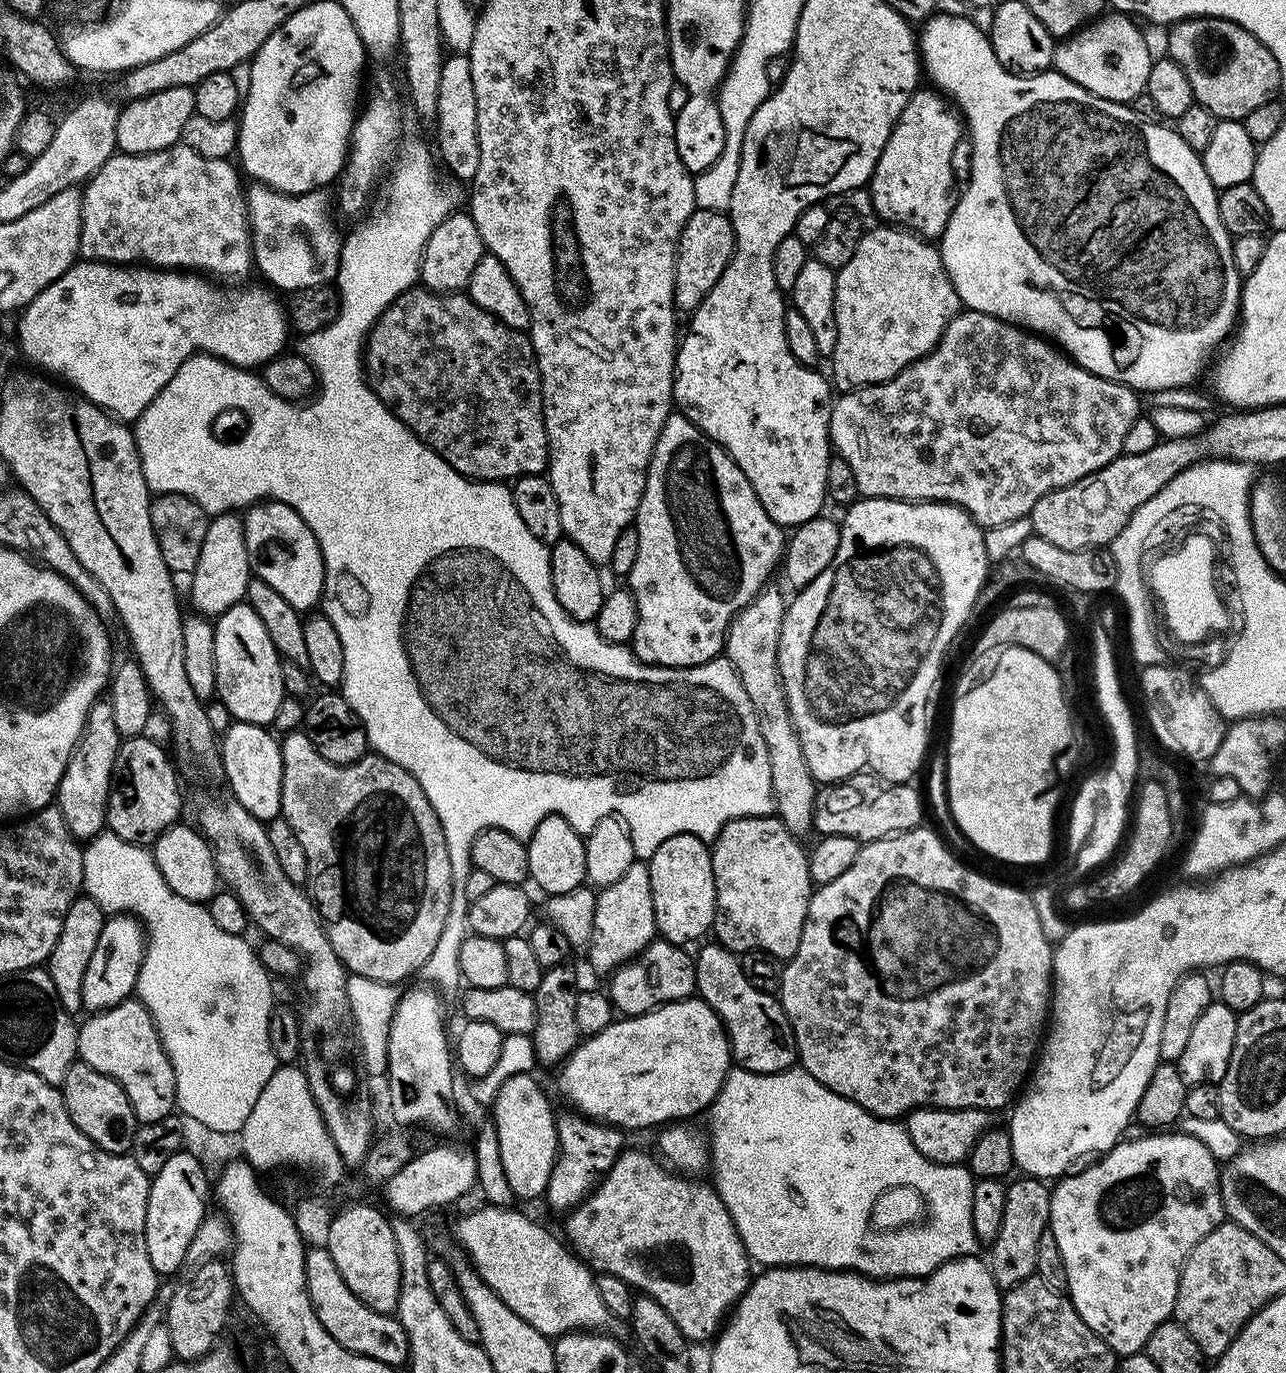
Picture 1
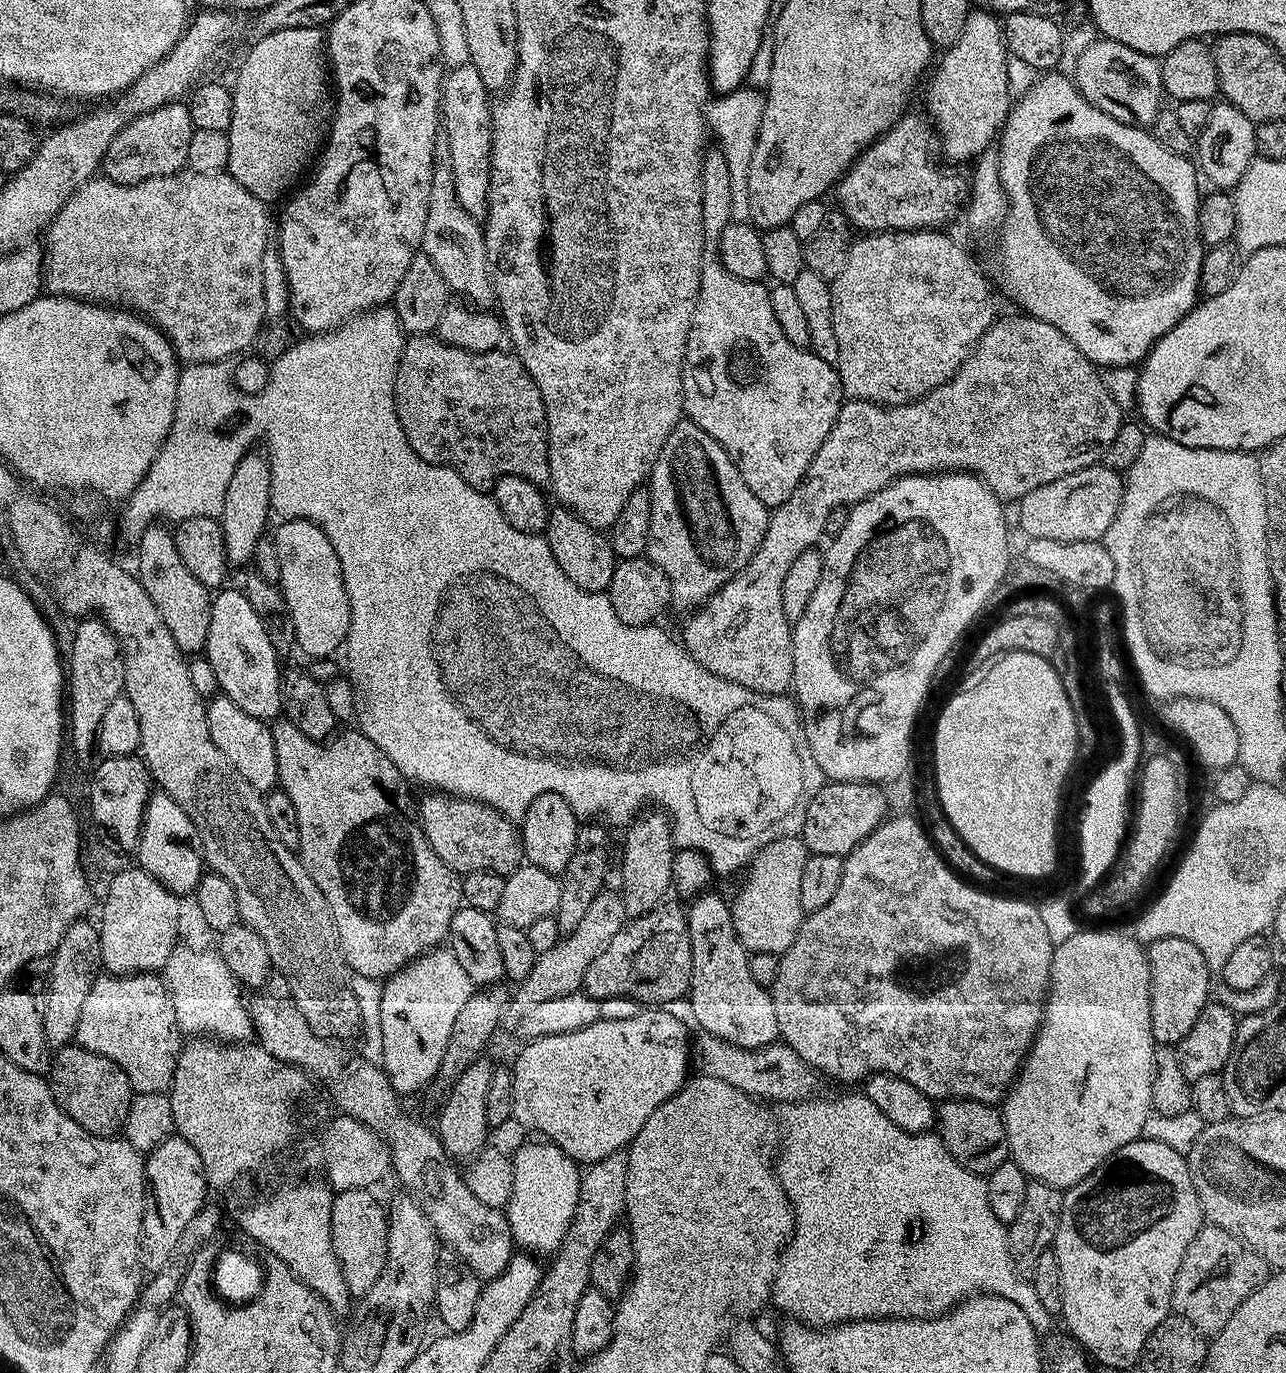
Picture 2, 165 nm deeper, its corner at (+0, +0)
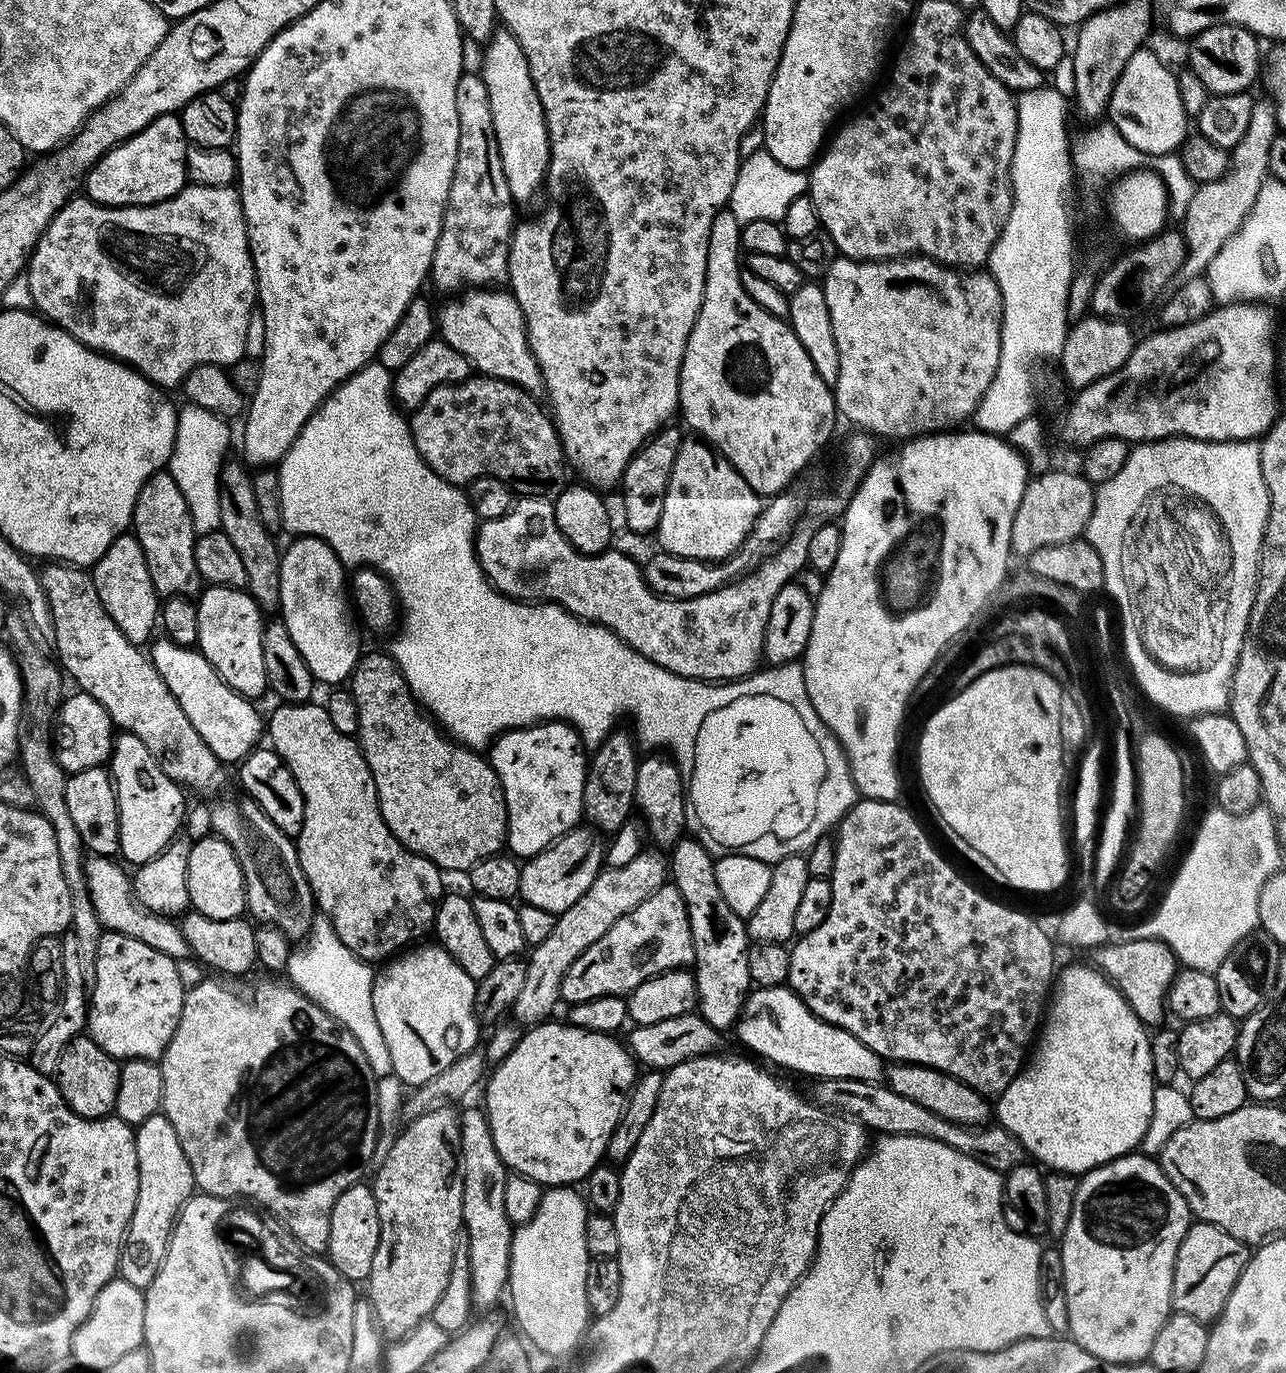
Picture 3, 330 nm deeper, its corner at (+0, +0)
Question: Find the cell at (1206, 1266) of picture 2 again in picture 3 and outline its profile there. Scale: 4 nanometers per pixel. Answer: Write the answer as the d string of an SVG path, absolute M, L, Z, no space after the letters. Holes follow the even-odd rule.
M1193 1223L1182 1246L1178 1246L1172 1287L1173 1309L1182 1314L1190 1314L1190 1318L1214 1322L1222 1314L1226 1298L1230 1298L1230 1290L1234 1290L1242 1270L1248 1265L1249 1255L1249 1245L1226 1234L1226 1230L1213 1224Z

